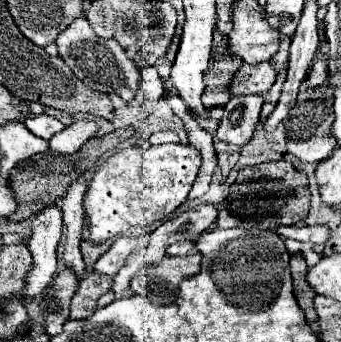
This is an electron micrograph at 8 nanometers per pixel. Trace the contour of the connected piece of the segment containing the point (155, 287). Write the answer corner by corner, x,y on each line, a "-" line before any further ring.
188,254
182,258
164,256
156,266
146,266
132,280
132,290
136,294
148,296
154,304
172,304
178,298
180,282
184,278
196,276
200,272
202,254

